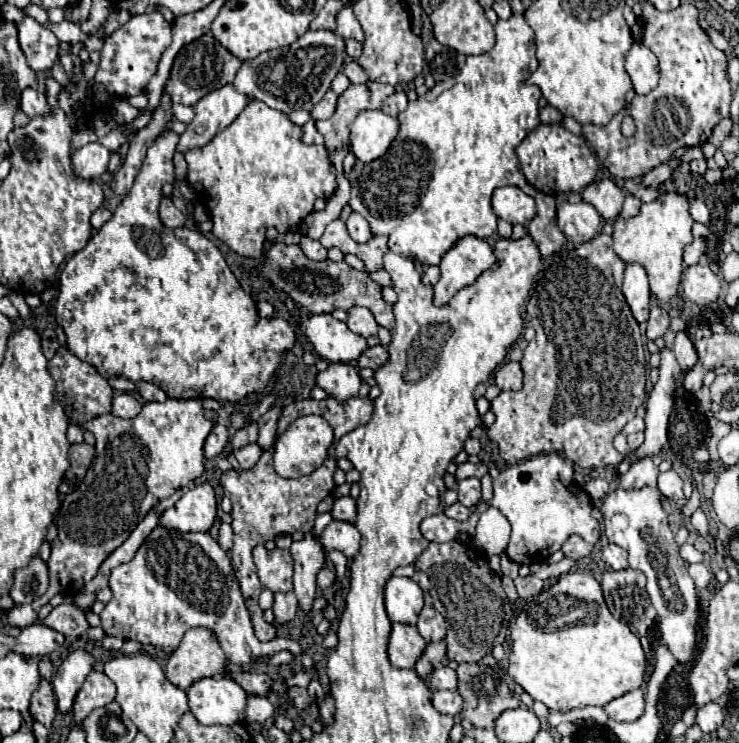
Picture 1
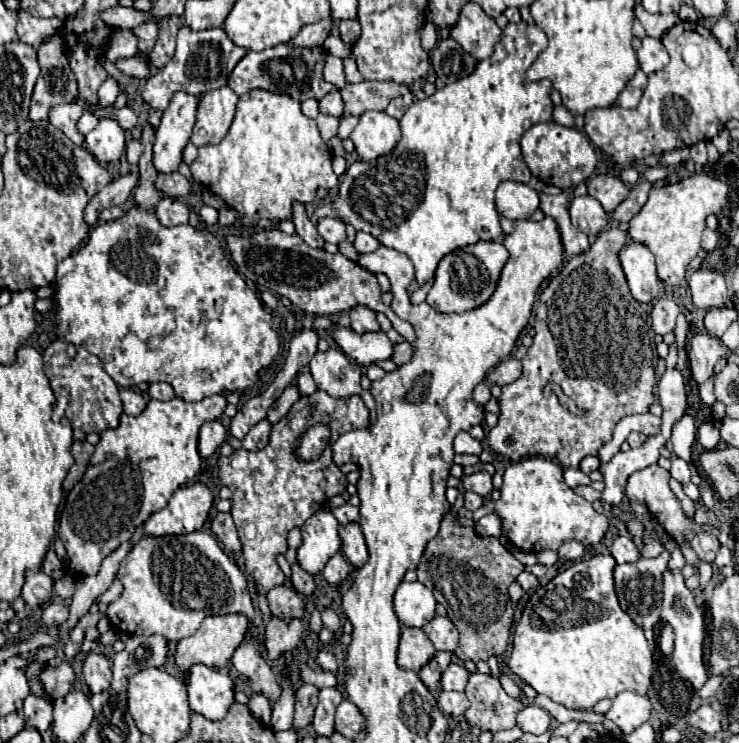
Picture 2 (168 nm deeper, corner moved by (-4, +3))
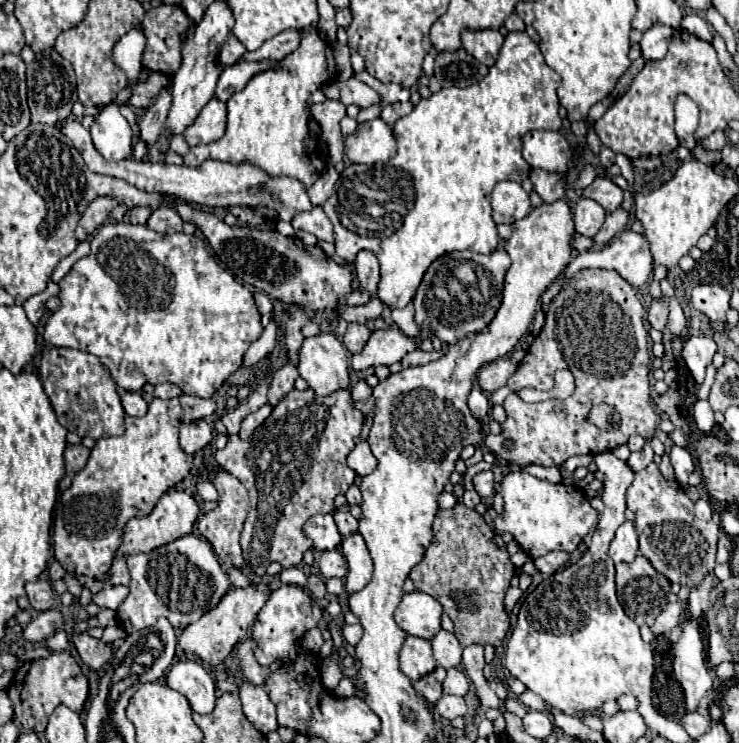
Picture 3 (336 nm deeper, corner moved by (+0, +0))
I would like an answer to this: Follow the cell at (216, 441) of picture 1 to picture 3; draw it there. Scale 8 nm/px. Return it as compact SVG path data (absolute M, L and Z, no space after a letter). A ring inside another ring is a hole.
M205 420L191 422L189 426L181 426L181 432L179 432L181 448L187 454L195 454L203 446L207 446L211 442L211 438L213 438L213 426L207 424Z

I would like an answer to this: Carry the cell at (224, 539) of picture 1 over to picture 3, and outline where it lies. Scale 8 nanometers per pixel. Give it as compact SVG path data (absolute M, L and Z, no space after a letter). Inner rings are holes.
M209 468L209 482L215 488L223 488L223 490L219 490L217 506L211 512L199 516L197 530L203 538L207 538L211 542L213 552L217 554L217 558L225 566L241 568L243 566L243 554L241 554L241 546L239 546L239 536L241 536L241 528L243 528L243 522L245 522L247 512L249 512L249 496L245 492L235 490L235 488L245 488L245 486L241 486L241 482L237 482L237 478L233 478L229 472L221 470L221 468L215 468L215 470Z

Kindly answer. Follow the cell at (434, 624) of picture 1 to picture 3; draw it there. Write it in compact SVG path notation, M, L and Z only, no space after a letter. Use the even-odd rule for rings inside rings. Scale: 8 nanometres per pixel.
M441 630L433 640L433 654L439 666L443 666L445 670L449 668L457 668L461 664L461 644L457 642L455 634Z

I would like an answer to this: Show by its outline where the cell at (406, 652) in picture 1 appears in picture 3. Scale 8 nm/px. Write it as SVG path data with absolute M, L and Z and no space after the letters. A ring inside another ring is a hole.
M407 636L403 648L401 648L401 672L409 678L409 680L419 680L425 674L435 670L435 658L433 658L433 650L431 650L431 642L417 638L417 636Z

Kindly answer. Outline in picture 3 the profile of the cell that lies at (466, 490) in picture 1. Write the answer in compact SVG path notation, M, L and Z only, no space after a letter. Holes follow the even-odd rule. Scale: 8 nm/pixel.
M479 472L473 478L475 490L481 498L489 498L495 494L495 482L493 482L493 472Z

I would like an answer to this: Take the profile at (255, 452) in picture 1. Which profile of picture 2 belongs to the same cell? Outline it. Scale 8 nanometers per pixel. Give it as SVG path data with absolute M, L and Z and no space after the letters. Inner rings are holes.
M263 419L247 433L247 437L243 439L243 449L261 451L261 447L267 447L267 443L269 443L269 433L271 433L271 423L267 419Z

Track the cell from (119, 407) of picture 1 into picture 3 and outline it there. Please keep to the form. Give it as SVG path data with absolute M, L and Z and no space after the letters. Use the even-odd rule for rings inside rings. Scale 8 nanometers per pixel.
M117 388L121 396L121 404L129 416L145 416L147 414L147 402L137 392L127 392L123 388Z

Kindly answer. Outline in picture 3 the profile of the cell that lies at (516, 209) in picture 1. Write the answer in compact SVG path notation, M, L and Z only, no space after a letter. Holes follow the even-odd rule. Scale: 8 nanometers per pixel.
M497 182L491 193L492 217L495 224L513 224L533 210L529 194L517 182Z

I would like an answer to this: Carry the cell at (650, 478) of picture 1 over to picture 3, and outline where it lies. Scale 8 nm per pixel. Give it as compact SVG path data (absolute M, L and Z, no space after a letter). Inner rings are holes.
M651 462L645 470L635 474L635 480L627 490L627 508L635 512L639 552L649 558L651 566L669 582L679 582L693 590L713 572L719 526L715 522L699 520L693 512L693 502L687 498L683 488L665 480L657 464Z

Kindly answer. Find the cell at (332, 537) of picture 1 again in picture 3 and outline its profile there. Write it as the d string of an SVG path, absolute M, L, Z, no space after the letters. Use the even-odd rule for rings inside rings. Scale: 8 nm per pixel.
M351 534L351 536L343 538L341 548L343 548L343 554L349 564L345 588L349 594L353 594L357 590L363 590L367 586L369 578L373 576L373 560L369 556L369 550L367 550L361 534Z

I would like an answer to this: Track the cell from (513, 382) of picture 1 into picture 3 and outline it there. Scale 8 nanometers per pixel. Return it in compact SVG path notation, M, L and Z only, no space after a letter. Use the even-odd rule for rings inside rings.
M499 358L499 360L495 360L495 362L485 364L485 366L479 370L477 382L479 382L479 386L481 386L483 392L489 392L489 394L491 394L491 392L495 392L497 388L505 386L513 372L515 372L515 364L513 364L509 358Z

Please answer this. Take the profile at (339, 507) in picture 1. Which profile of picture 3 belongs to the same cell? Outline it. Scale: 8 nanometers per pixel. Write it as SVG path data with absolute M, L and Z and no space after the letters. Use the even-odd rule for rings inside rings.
M333 512L333 516L335 516L335 522L337 522L341 536L349 536L349 534L357 532L359 522L349 512Z

